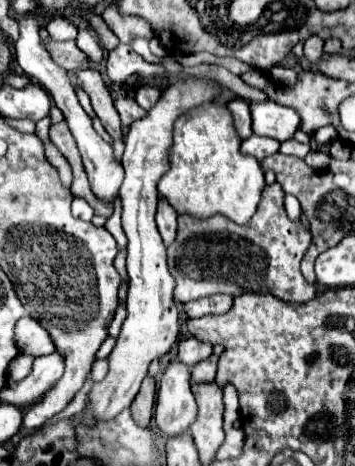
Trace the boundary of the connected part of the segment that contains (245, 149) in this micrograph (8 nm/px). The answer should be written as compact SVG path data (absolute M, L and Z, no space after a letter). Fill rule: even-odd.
M251 136L247 140L243 140L241 144L241 152L243 154L251 154L255 156L257 160L263 160L271 154L275 154L279 150L279 142L277 140L271 140L271 138L263 138L263 136Z

